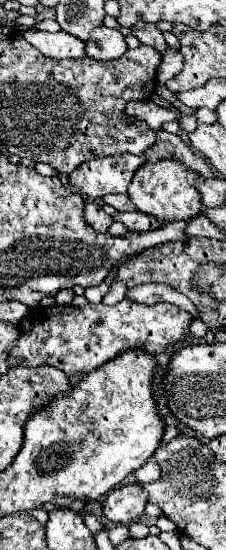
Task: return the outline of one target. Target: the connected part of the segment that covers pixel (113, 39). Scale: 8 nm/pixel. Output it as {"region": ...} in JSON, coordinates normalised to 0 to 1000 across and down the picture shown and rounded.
{"region":[[[442,47],[381,73],[381,102],[416,109],[513,109],[566,91],[549,62],[513,51]]]}

